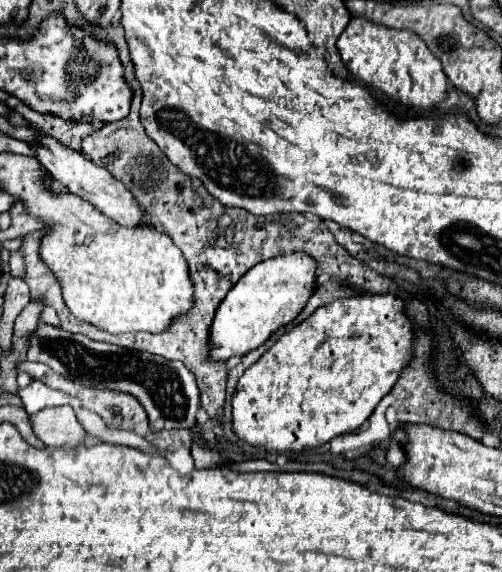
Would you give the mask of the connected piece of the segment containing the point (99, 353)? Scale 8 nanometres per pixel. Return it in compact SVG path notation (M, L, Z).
M39 323L39 327L29 335L27 361L45 363L57 375L63 375L83 387L119 391L135 397L149 417L151 431L169 429L169 425L191 429L195 423L199 409L199 389L193 373L179 361L169 361L153 353L131 351L111 343L93 341L85 335L69 333L47 323Z

